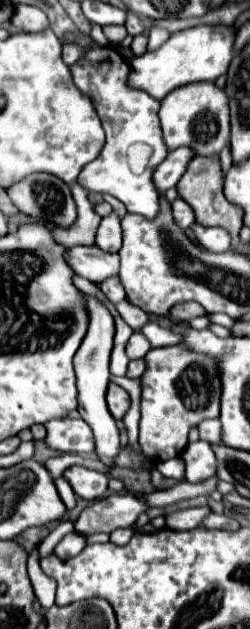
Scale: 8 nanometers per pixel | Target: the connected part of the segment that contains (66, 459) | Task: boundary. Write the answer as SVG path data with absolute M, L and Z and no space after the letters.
M62 454L62 456L54 456L54 458L46 460L44 466L46 466L46 470L48 470L54 478L58 478L58 476L62 476L62 472L64 472L68 466L75 464L83 465L90 469L96 469L108 475L110 474L110 470L98 459L89 460L82 456L78 456L78 454Z

